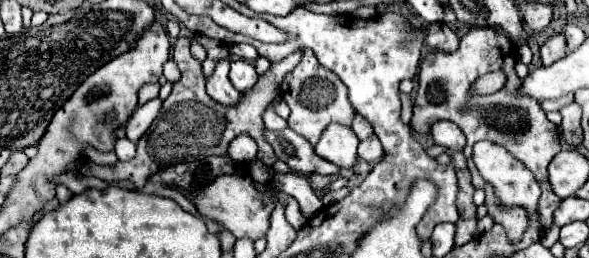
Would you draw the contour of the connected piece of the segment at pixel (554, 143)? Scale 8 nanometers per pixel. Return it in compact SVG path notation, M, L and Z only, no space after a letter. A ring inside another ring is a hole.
M500 27L470 29L462 37L460 47L452 53L430 51L420 63L420 73L418 73L420 91L414 101L414 113L412 113L410 125L418 133L428 133L430 127L440 119L448 119L448 121L456 123L468 139L462 153L468 159L468 169L472 173L472 185L476 189L488 191L490 185L484 183L484 179L478 175L478 171L470 159L472 145L476 141L488 139L496 145L502 145L506 151L510 151L516 159L520 159L526 165L528 171L532 171L538 185L542 185L540 187L542 195L538 201L538 217L542 221L542 229L546 229L552 225L554 211L558 209L558 205L562 201L552 191L552 187L548 183L548 165L560 153L560 135L558 135L558 127L546 119L546 113L542 111L540 103L534 101L532 97L520 93L522 79L514 73L516 61L518 61L518 49ZM498 69L502 69L508 75L508 81L502 91L492 93L492 95L472 93L472 83L478 77L498 71Z

